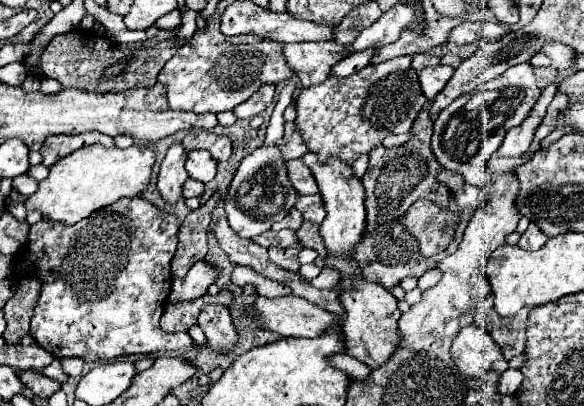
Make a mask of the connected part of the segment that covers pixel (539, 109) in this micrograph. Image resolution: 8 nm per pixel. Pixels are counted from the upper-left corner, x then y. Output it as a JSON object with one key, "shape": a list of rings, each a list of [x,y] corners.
{"shape":[[[556,84],[543,88],[543,92],[541,92],[535,108],[531,110],[529,118],[523,120],[521,126],[511,128],[507,132],[507,136],[505,136],[503,144],[499,146],[499,150],[495,152],[495,156],[513,156],[513,158],[517,158],[517,156],[523,156],[527,152],[527,148],[529,148],[531,140],[533,140],[535,128],[541,124],[541,120],[543,120],[543,116],[547,112],[547,106],[551,104],[551,100],[553,100],[553,96],[557,91],[558,86]]]}

